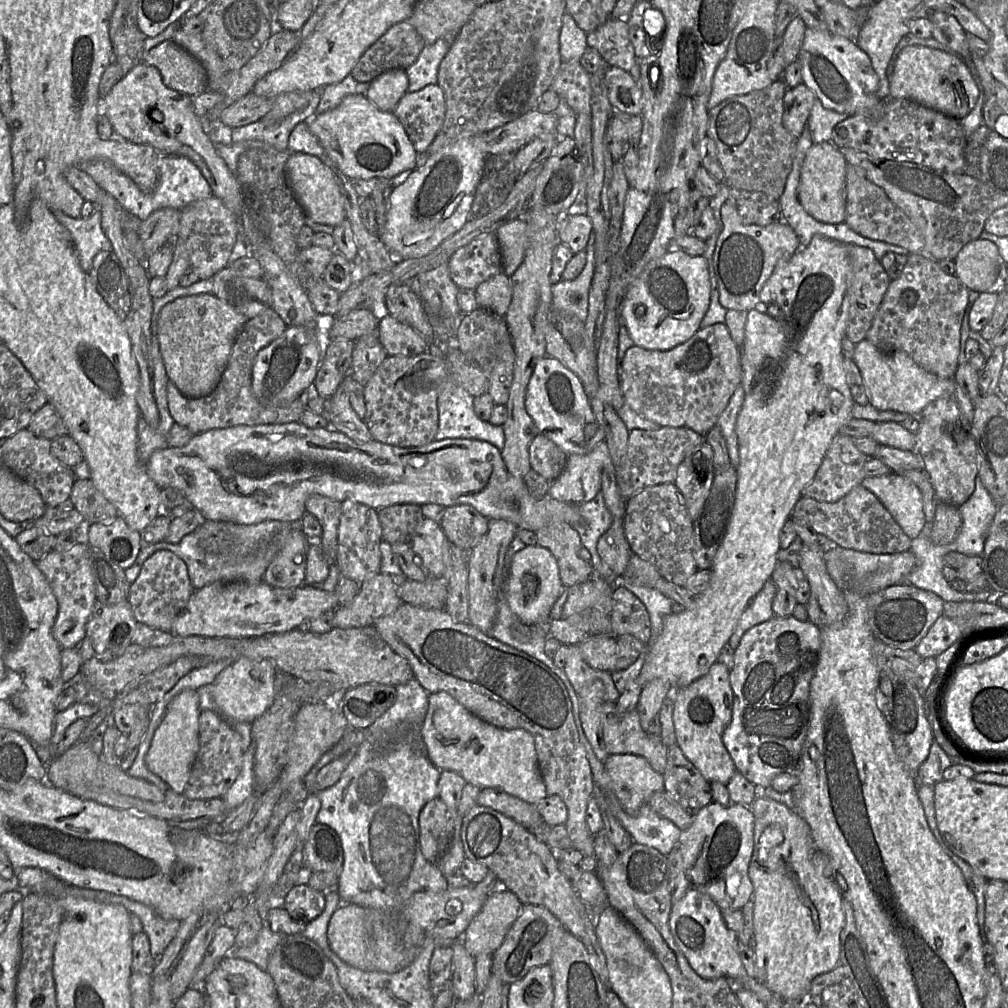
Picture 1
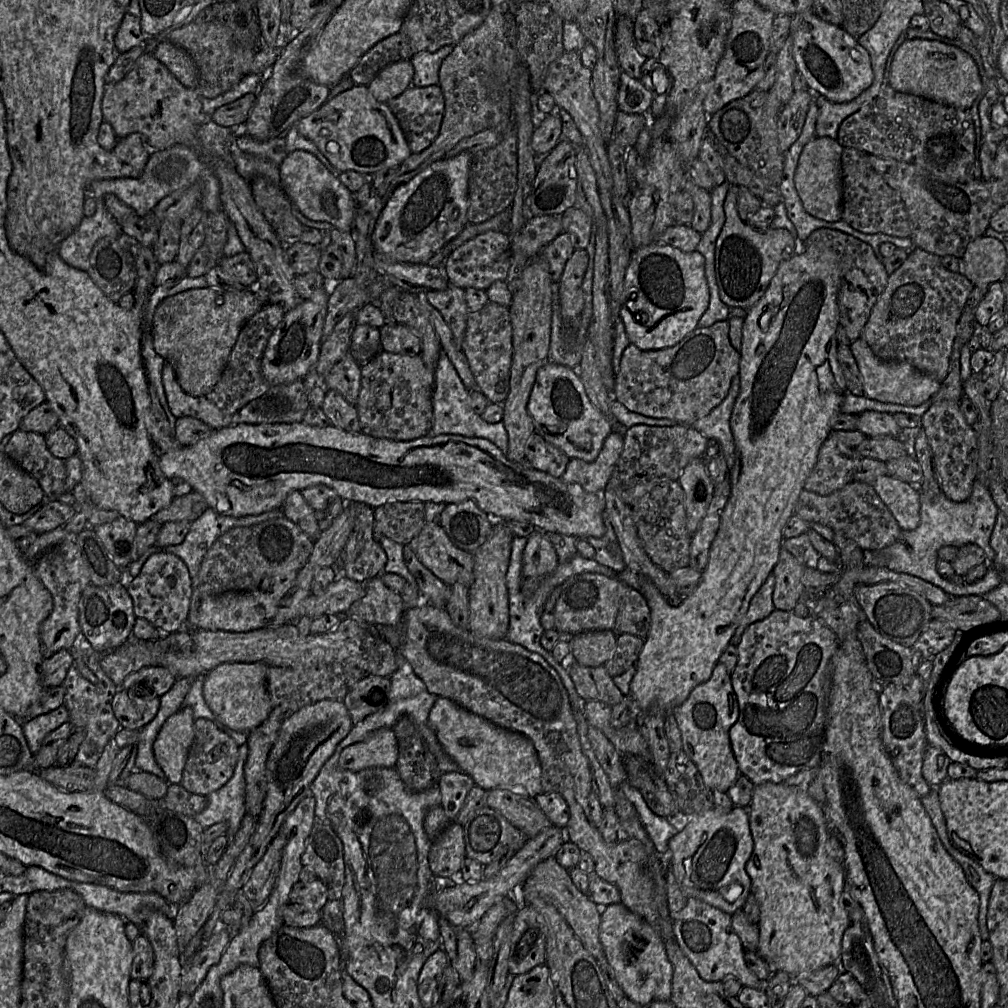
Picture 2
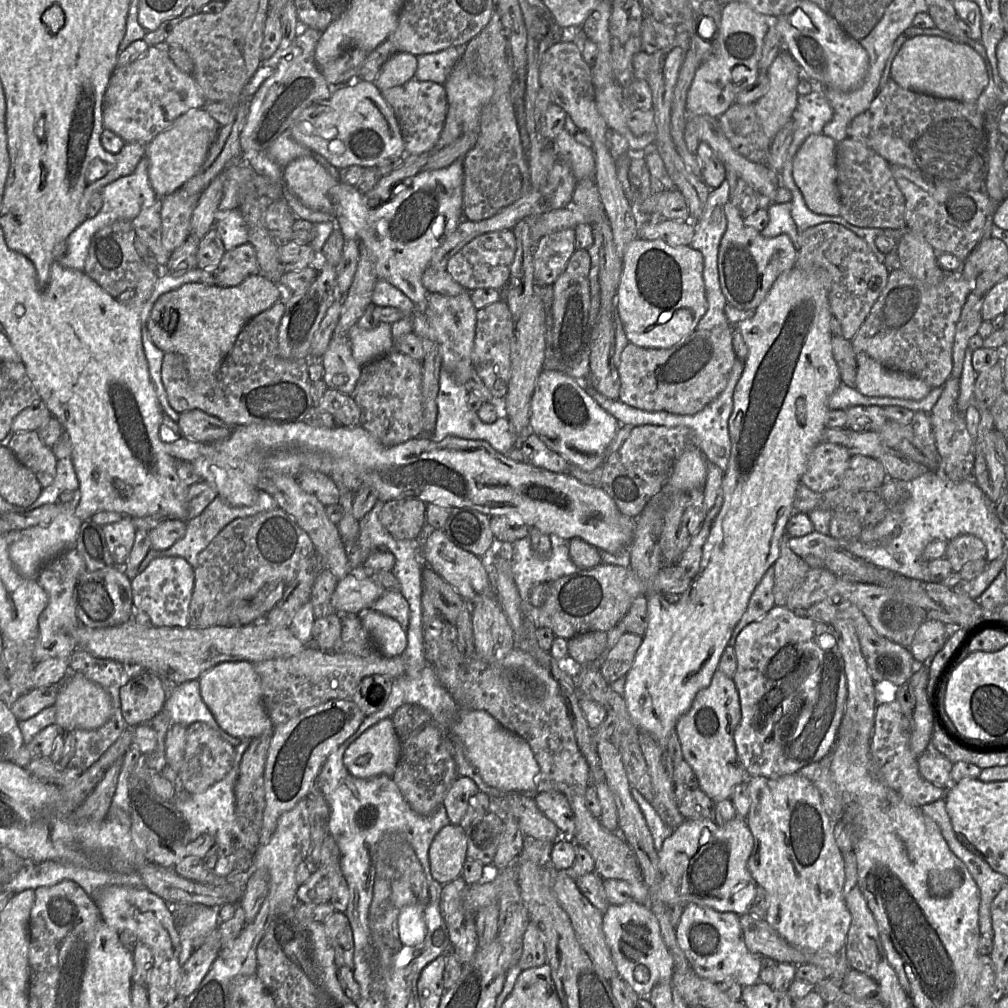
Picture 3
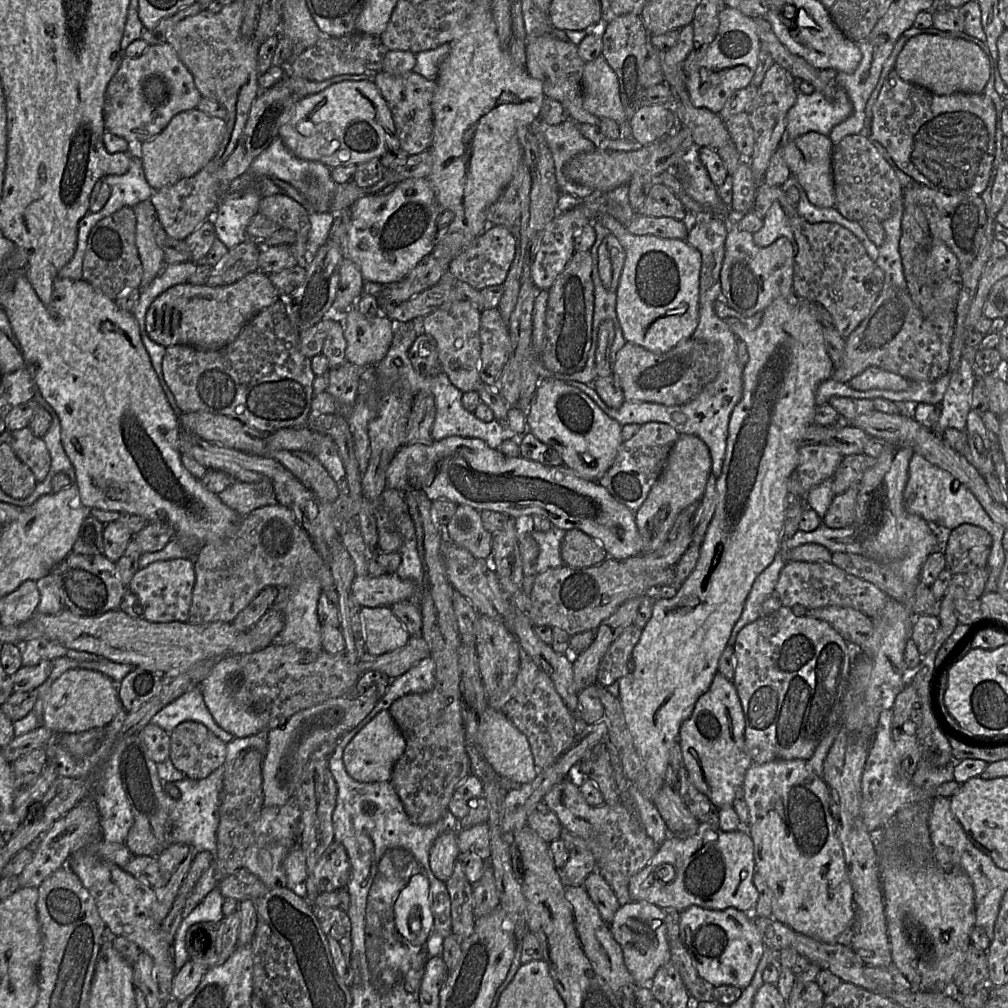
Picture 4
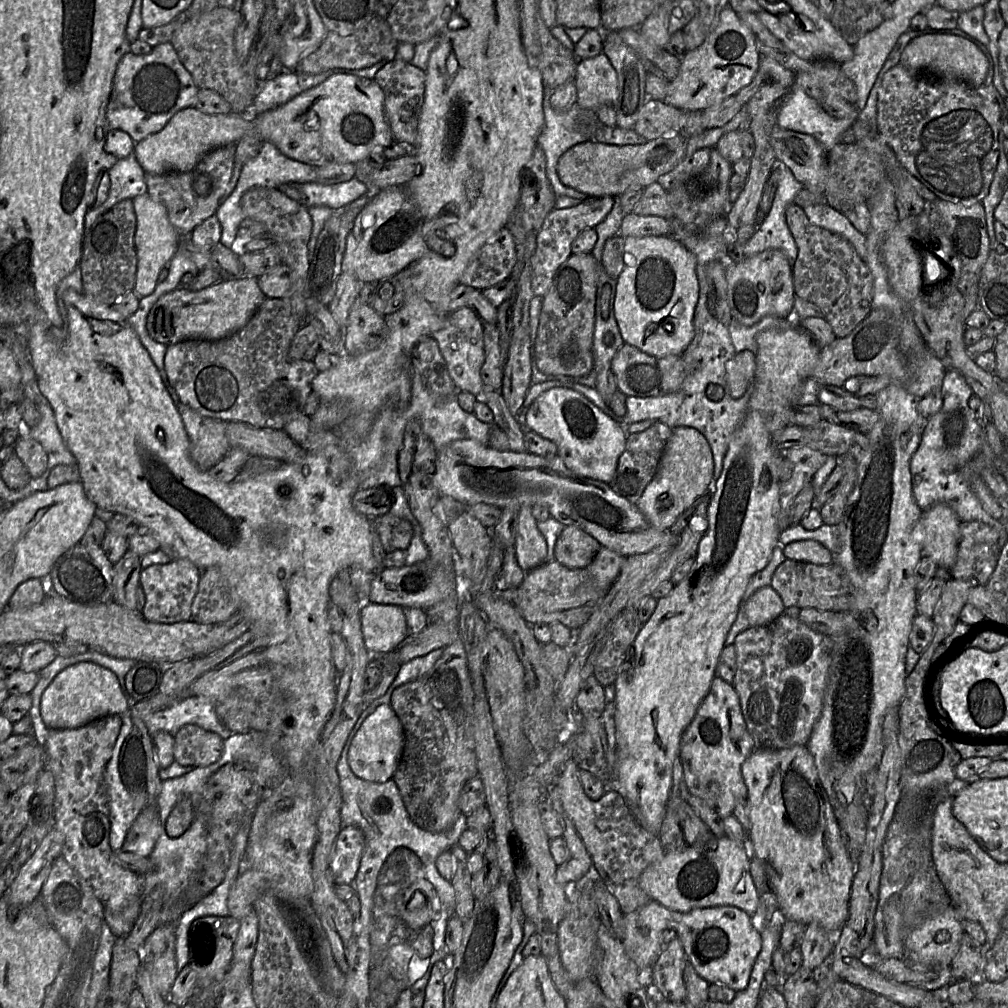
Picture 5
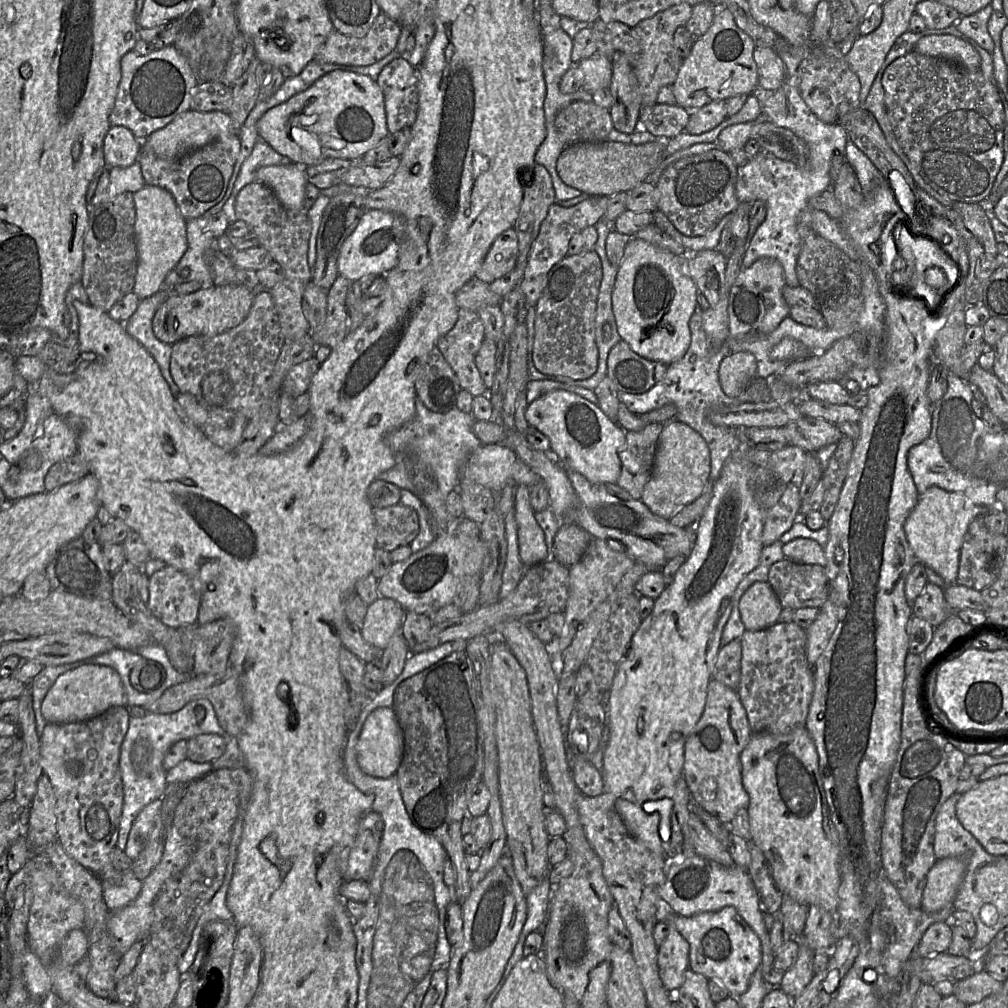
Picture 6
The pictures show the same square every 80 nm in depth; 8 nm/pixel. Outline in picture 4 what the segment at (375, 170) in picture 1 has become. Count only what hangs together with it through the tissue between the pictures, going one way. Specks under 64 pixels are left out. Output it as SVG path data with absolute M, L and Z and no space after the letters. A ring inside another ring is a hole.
M373 79L345 80L301 98L291 119L280 127L278 136L296 157L318 161L329 168L358 165L373 158L380 158L388 151L401 149L391 111Z

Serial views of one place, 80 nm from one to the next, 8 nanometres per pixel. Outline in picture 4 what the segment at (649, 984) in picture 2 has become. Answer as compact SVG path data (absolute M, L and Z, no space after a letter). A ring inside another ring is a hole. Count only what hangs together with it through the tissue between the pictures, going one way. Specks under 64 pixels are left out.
M645 901L629 902L619 907L609 924L611 933L620 945L624 963L639 986L649 986L660 967L671 959L666 929L667 910Z

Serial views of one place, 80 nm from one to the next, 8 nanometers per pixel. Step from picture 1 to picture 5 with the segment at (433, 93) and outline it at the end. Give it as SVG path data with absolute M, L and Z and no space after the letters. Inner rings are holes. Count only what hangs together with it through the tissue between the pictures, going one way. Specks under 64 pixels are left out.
M394 59L386 63L375 75L374 80L384 93L384 111L393 138L415 148L418 139L418 124L425 94L425 71L411 63Z

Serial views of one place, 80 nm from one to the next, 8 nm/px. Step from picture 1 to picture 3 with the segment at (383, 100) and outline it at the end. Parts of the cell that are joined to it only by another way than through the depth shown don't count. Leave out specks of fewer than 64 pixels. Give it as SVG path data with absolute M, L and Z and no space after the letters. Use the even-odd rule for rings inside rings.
M399 51L393 54L381 67L374 84L383 92L386 89L400 86L415 76L417 56Z

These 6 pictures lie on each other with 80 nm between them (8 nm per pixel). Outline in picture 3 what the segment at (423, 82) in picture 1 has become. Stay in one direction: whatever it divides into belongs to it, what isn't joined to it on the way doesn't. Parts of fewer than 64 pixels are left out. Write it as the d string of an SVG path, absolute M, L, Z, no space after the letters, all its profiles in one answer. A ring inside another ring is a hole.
M451 46L442 51L417 56L414 78L444 84L449 73L461 57L463 47Z

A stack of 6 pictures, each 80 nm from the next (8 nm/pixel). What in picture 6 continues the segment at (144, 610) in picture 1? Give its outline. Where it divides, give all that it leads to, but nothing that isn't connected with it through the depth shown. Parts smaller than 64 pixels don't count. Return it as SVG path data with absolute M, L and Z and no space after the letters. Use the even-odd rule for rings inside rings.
M166 565L149 576L148 609L164 625L194 627L201 603L193 580L173 566Z

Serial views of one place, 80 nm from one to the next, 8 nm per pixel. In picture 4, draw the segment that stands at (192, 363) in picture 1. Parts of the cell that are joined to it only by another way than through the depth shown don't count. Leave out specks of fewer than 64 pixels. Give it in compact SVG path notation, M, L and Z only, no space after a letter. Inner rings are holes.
M261 271L249 273L239 281L224 286L179 284L152 302L146 314L146 332L152 341L165 348L189 345L202 350L219 350L234 341L256 314L280 298L284 297L269 276Z

